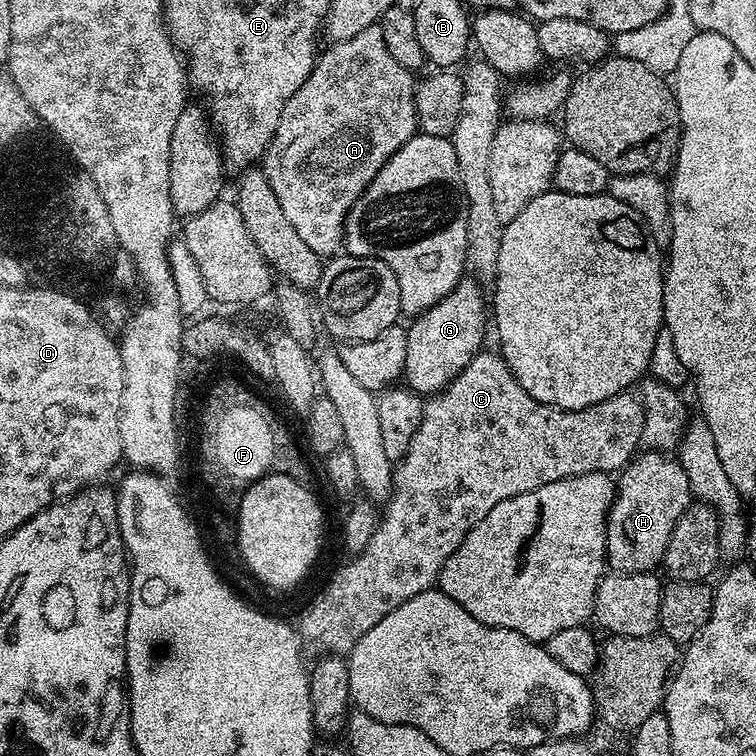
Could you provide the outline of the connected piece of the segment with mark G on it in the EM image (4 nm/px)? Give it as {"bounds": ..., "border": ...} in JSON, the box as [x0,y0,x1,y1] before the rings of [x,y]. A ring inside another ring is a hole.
{"bounds":[403,278,486,394],"border":[[[461,278],[430,310],[420,313],[408,328],[406,362],[403,379],[407,387],[421,394],[435,394],[443,390],[455,376],[462,374],[466,366],[485,347],[484,312],[486,316],[486,296],[481,281],[476,278]]]}

